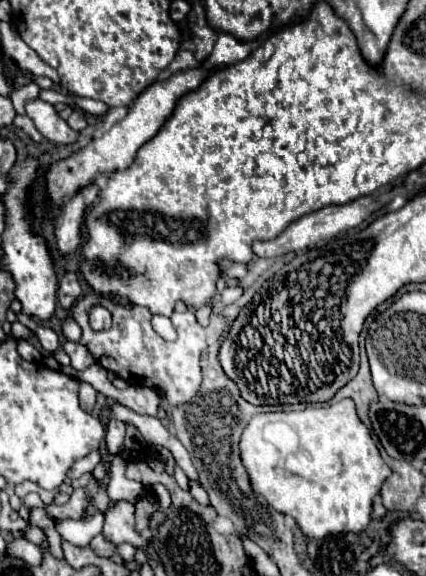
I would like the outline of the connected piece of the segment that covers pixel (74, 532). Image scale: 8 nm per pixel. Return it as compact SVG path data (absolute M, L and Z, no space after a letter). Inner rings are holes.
M66 519L62 525L56 525L58 533L76 547L88 547L90 541L102 531L102 525L74 525L74 521Z

